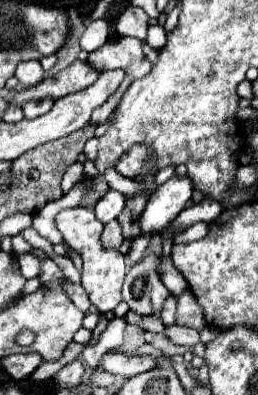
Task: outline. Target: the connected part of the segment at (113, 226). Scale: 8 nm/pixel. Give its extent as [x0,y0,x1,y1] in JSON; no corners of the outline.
[101,221,123,249]

